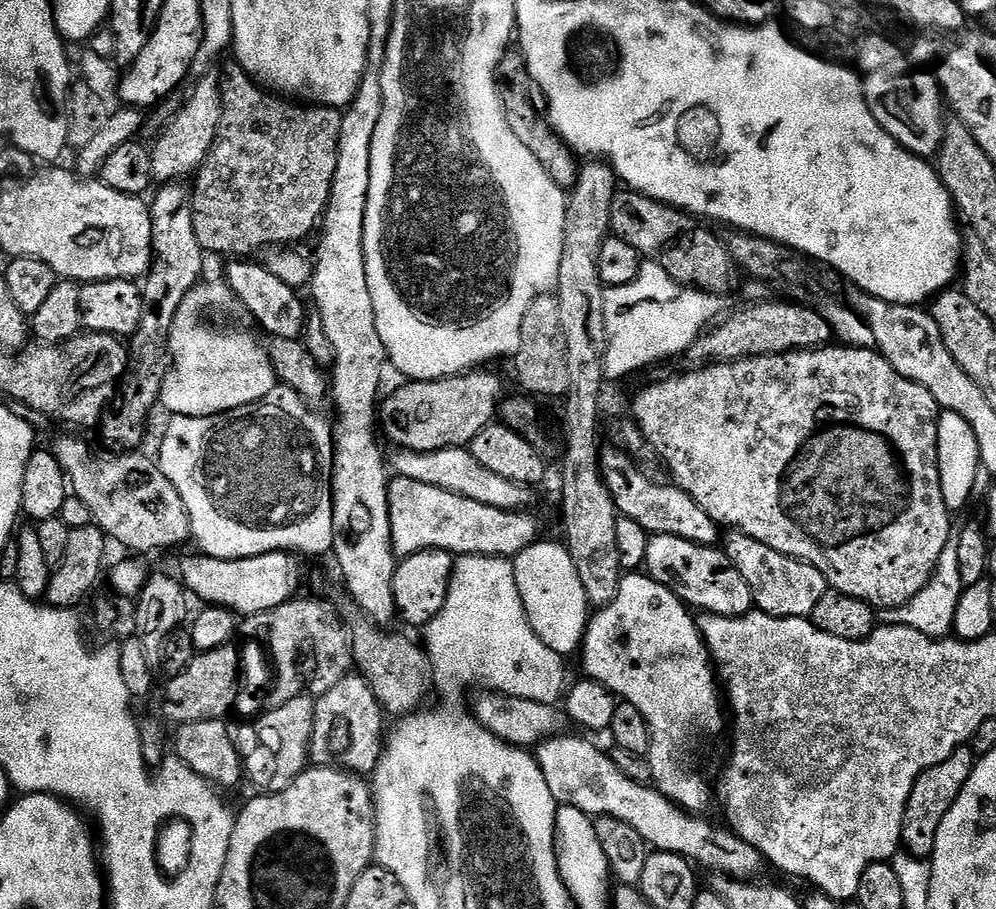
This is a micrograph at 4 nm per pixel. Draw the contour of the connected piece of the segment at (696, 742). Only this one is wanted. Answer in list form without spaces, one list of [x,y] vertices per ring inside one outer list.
[[[625,575],[620,581],[617,597],[609,605],[599,609],[588,621],[582,645],[583,675],[606,686],[623,703],[638,706],[652,735],[646,759],[656,791],[690,813],[704,814],[707,813],[708,803],[714,800],[714,788],[704,781],[703,774],[699,772],[696,751],[703,740],[718,735],[723,728],[725,731],[726,712],[722,707],[722,692],[718,687],[718,676],[708,655],[708,648],[704,644],[697,621],[694,616],[692,620],[691,615],[693,613],[669,588],[662,586],[651,576]]]

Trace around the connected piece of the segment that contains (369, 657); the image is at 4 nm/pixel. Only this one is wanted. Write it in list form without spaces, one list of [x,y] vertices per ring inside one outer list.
[[[371,622],[363,623],[353,623],[350,628],[355,671],[364,677],[370,690],[374,690],[374,698],[378,698],[389,717],[403,718],[421,711],[425,707],[424,699],[434,692],[427,651],[417,641],[416,645],[396,632],[388,632],[392,630],[381,630]]]

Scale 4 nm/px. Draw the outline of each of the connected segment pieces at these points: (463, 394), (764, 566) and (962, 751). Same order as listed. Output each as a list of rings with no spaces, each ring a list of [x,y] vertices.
[[[473,370],[462,372],[458,376],[448,376],[445,380],[413,380],[404,382],[401,388],[383,397],[378,408],[378,420],[382,425],[382,432],[388,435],[397,449],[405,452],[437,452],[447,448],[462,448],[471,445],[478,433],[486,430],[488,424],[497,419],[505,399],[504,380],[492,370]]]
[[[735,530],[729,531],[722,540],[722,551],[742,578],[746,578],[746,586],[752,588],[752,603],[759,611],[778,618],[811,617],[814,606],[830,589],[826,578],[814,566],[805,560],[795,560],[778,550],[770,550],[766,542],[758,542],[758,538],[750,538]]]
[[[961,746],[946,758],[946,762],[938,762],[938,766],[930,766],[914,782],[914,790],[910,790],[910,802],[906,802],[906,814],[902,818],[902,848],[907,855],[916,856],[919,860],[928,860],[932,855],[938,826],[942,826],[942,818],[950,814],[950,806],[958,802],[958,794],[962,794],[962,786],[970,782],[970,774],[974,770],[978,757],[971,747]]]

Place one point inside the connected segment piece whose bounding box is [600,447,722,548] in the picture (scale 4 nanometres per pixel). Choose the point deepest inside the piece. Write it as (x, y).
(661, 509)

